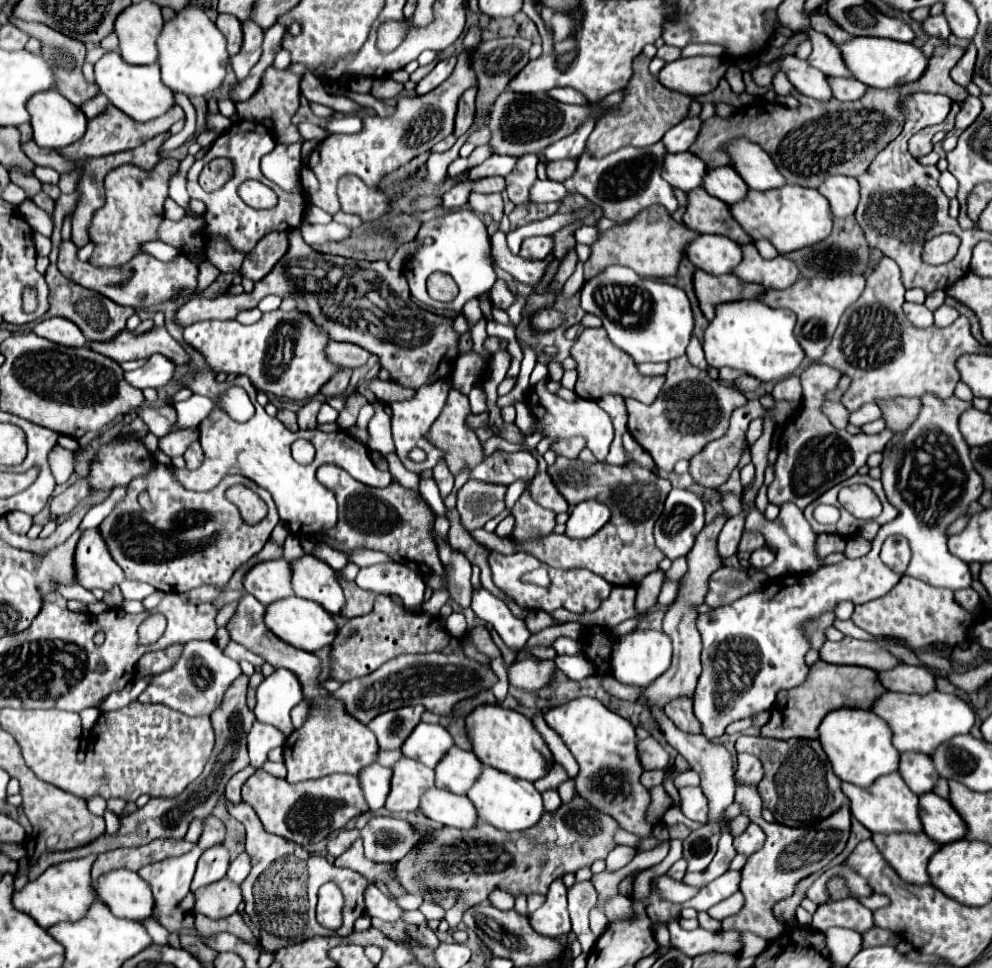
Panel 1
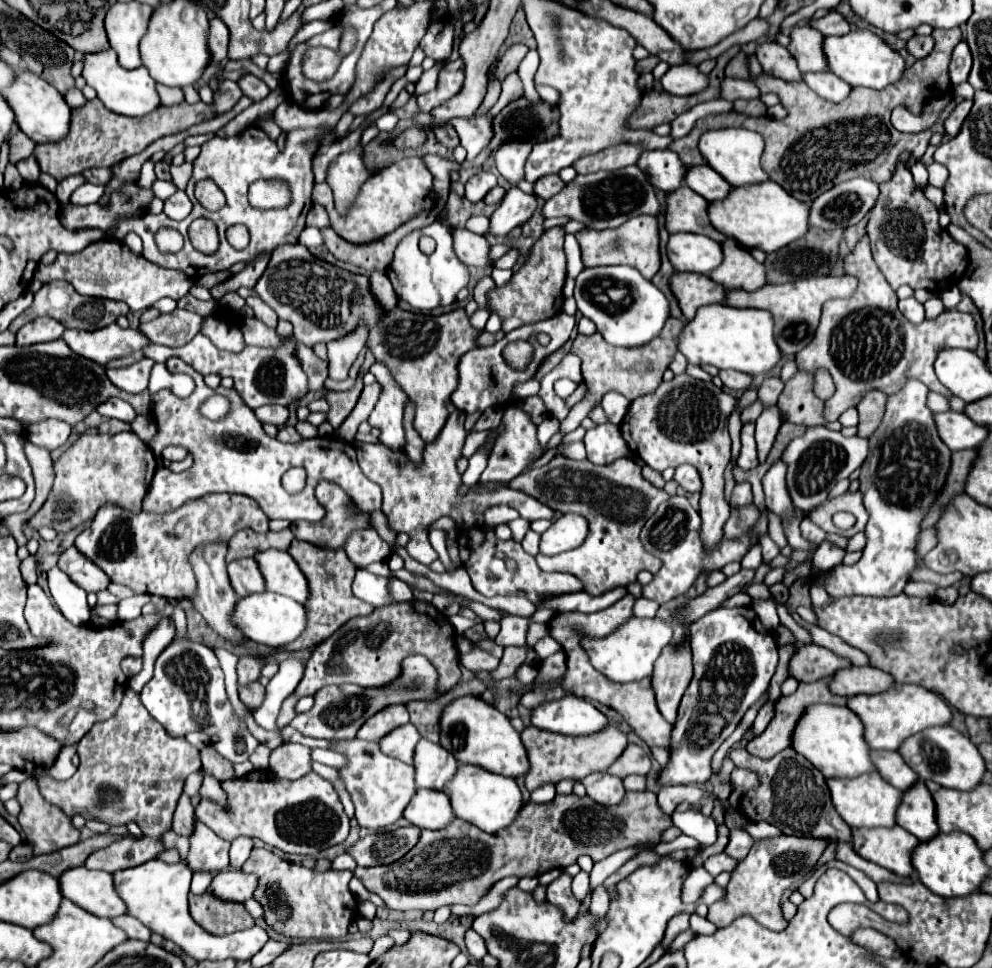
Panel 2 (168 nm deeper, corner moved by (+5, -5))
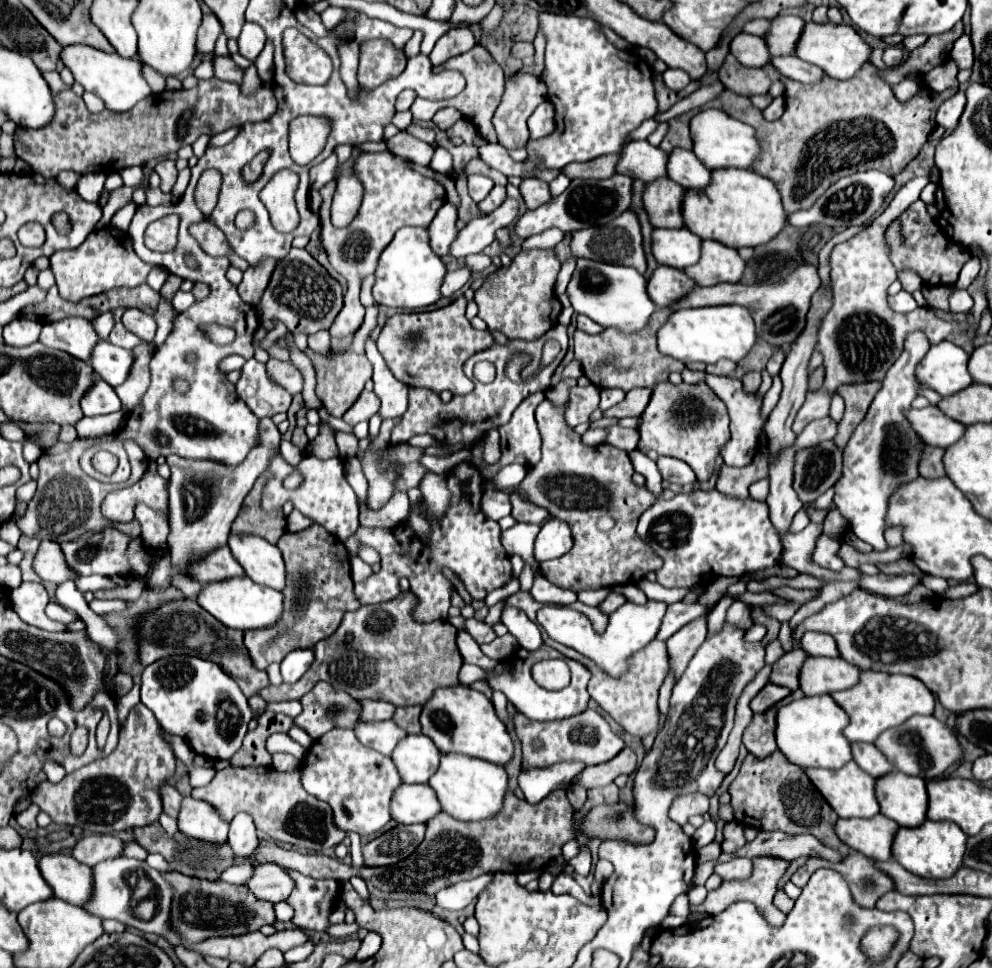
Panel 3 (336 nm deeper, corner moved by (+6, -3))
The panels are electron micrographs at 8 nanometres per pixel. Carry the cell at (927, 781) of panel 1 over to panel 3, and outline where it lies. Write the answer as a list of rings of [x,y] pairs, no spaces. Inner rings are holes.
[[[854,742],[852,744],[852,756],[854,756],[854,762],[874,778],[880,778],[880,776],[894,772],[892,764],[888,764],[888,758],[874,744]]]

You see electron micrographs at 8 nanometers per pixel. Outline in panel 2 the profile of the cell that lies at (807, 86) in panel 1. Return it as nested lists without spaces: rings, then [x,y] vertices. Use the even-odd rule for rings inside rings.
[[[777,42],[759,44],[755,56],[761,62],[765,74],[783,78],[787,82],[801,82],[801,72],[797,68],[797,62],[793,62],[793,56],[787,52],[787,48],[779,46]]]

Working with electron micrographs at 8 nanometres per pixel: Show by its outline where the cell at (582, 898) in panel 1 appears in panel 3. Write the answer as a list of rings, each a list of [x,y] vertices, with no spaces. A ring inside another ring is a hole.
[[[582,848],[582,852],[576,858],[570,860],[570,866],[574,868],[576,874],[588,876],[588,872],[590,872],[590,852],[586,848]]]

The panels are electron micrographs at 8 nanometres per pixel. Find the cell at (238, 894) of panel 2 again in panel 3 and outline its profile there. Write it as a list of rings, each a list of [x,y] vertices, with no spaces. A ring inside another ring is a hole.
[[[260,864],[254,866],[252,878],[246,882],[246,888],[262,900],[268,902],[282,902],[290,896],[294,882],[290,876],[276,864]]]

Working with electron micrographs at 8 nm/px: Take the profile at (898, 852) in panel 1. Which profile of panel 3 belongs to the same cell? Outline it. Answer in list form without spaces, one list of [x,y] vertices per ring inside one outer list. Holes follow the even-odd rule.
[[[876,814],[874,818],[860,820],[838,820],[836,824],[836,834],[838,838],[848,844],[852,850],[884,862],[892,860],[892,840],[898,832],[898,824],[882,814]]]

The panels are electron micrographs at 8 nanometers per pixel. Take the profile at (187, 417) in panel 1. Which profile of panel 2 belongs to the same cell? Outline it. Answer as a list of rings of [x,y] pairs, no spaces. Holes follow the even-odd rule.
[[[213,396],[205,402],[205,406],[201,406],[201,414],[205,414],[207,418],[223,418],[229,410],[229,402],[227,398],[221,396]]]

